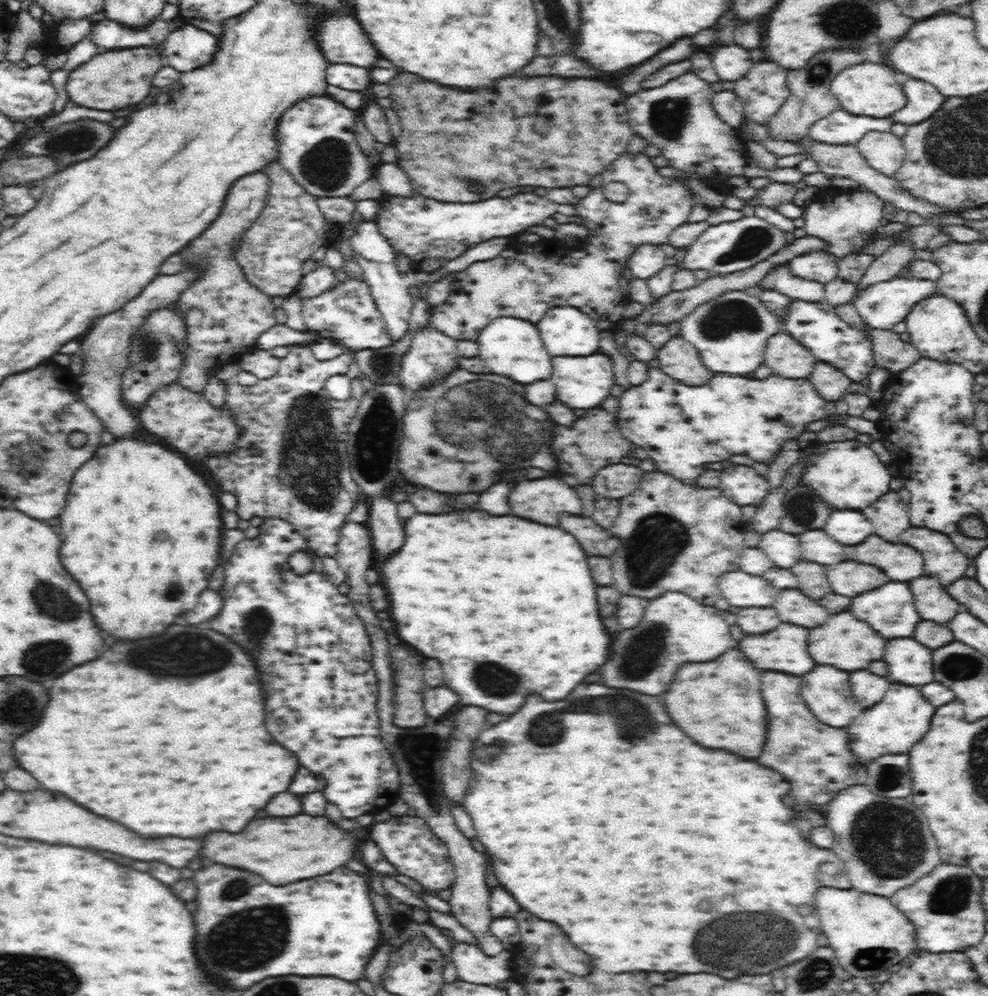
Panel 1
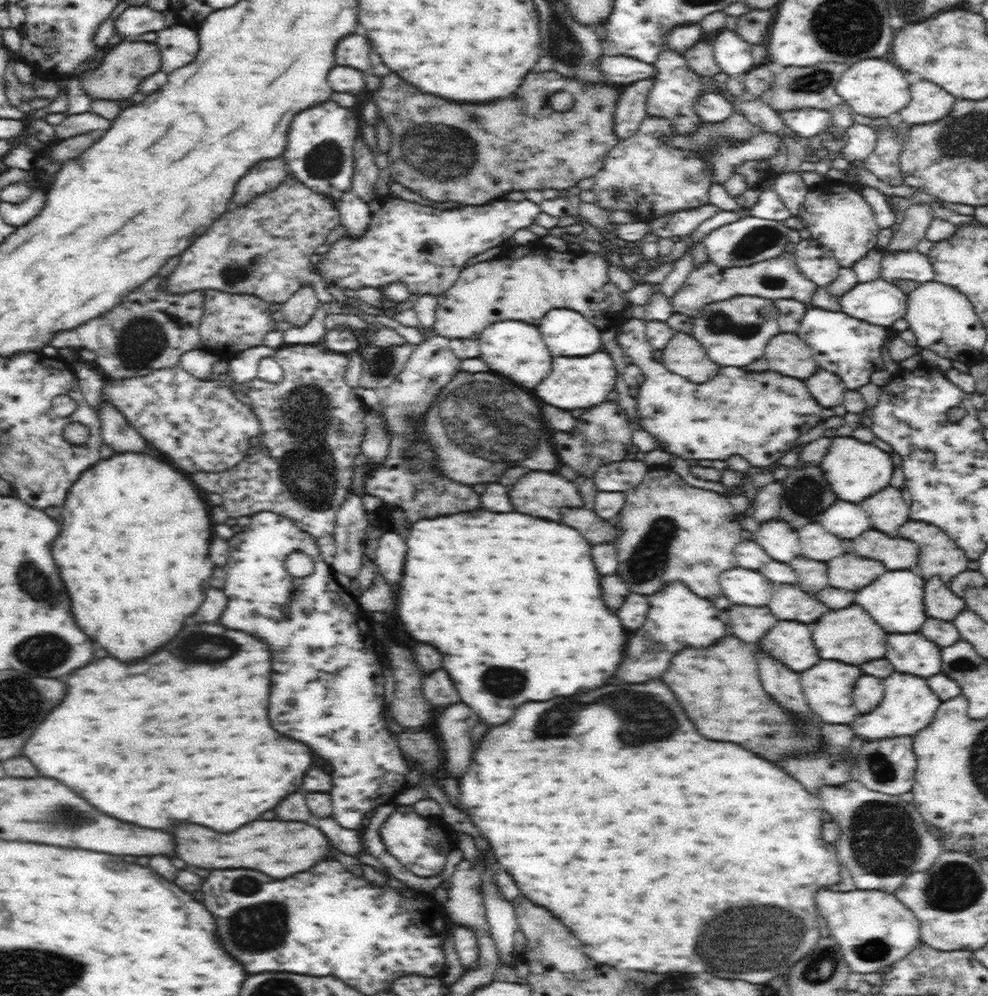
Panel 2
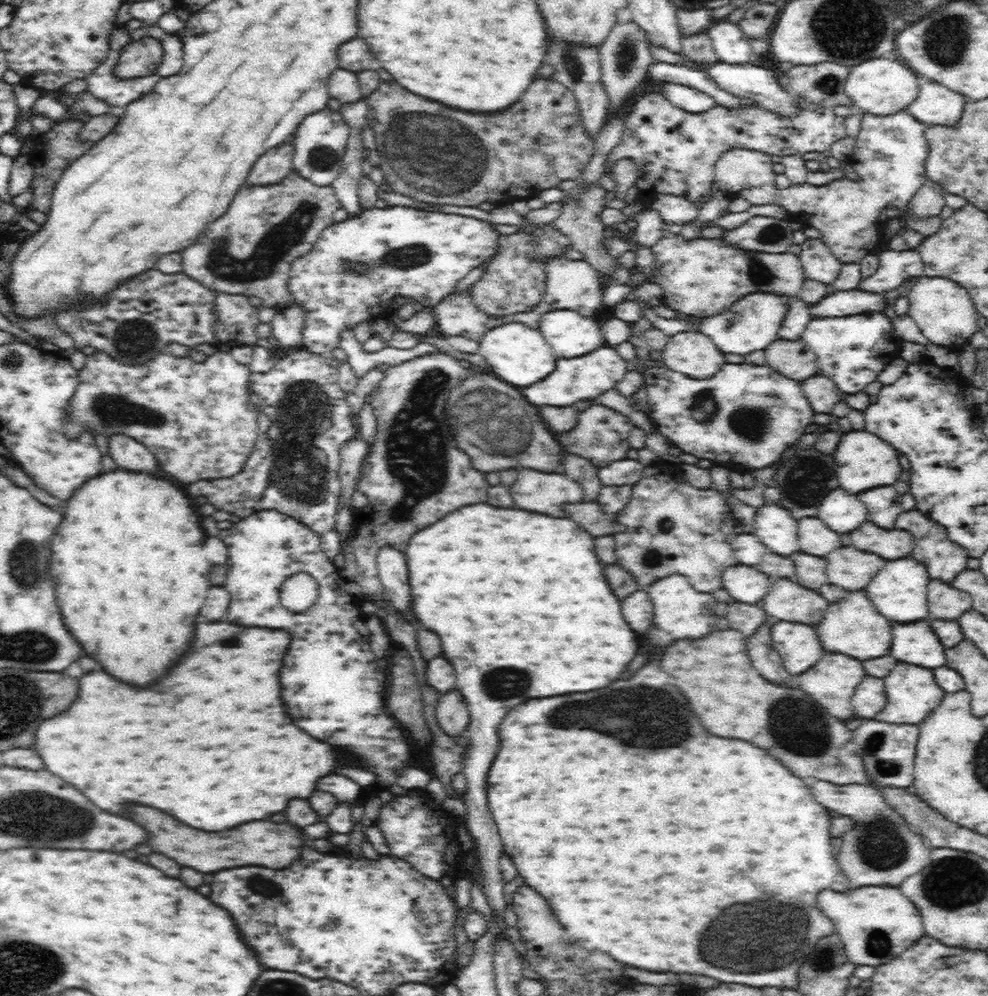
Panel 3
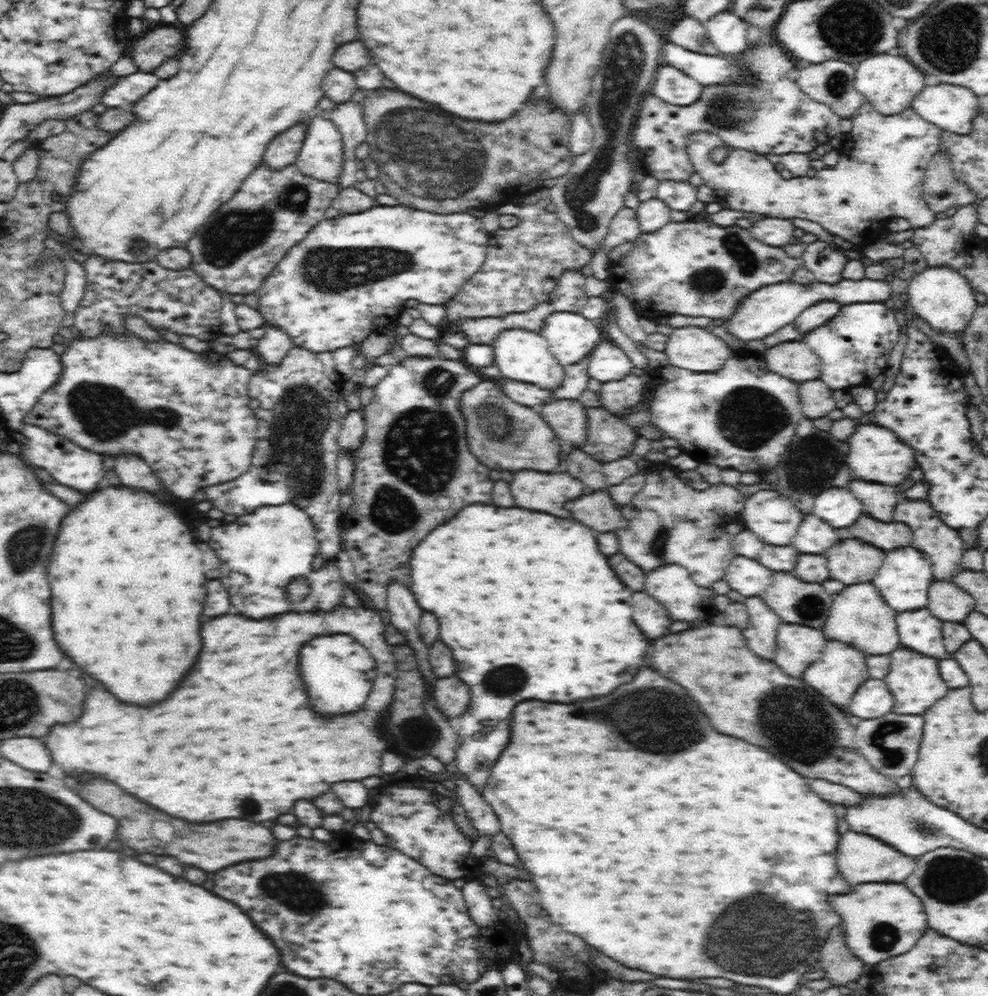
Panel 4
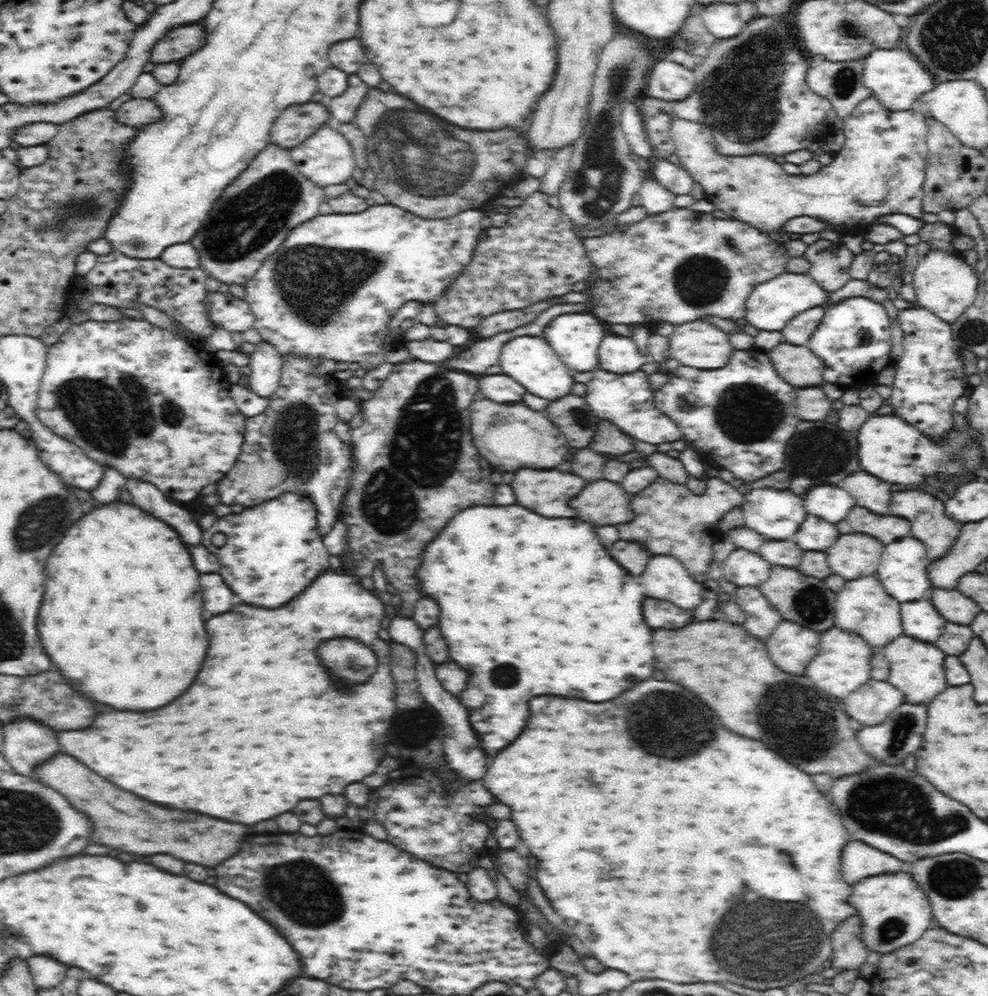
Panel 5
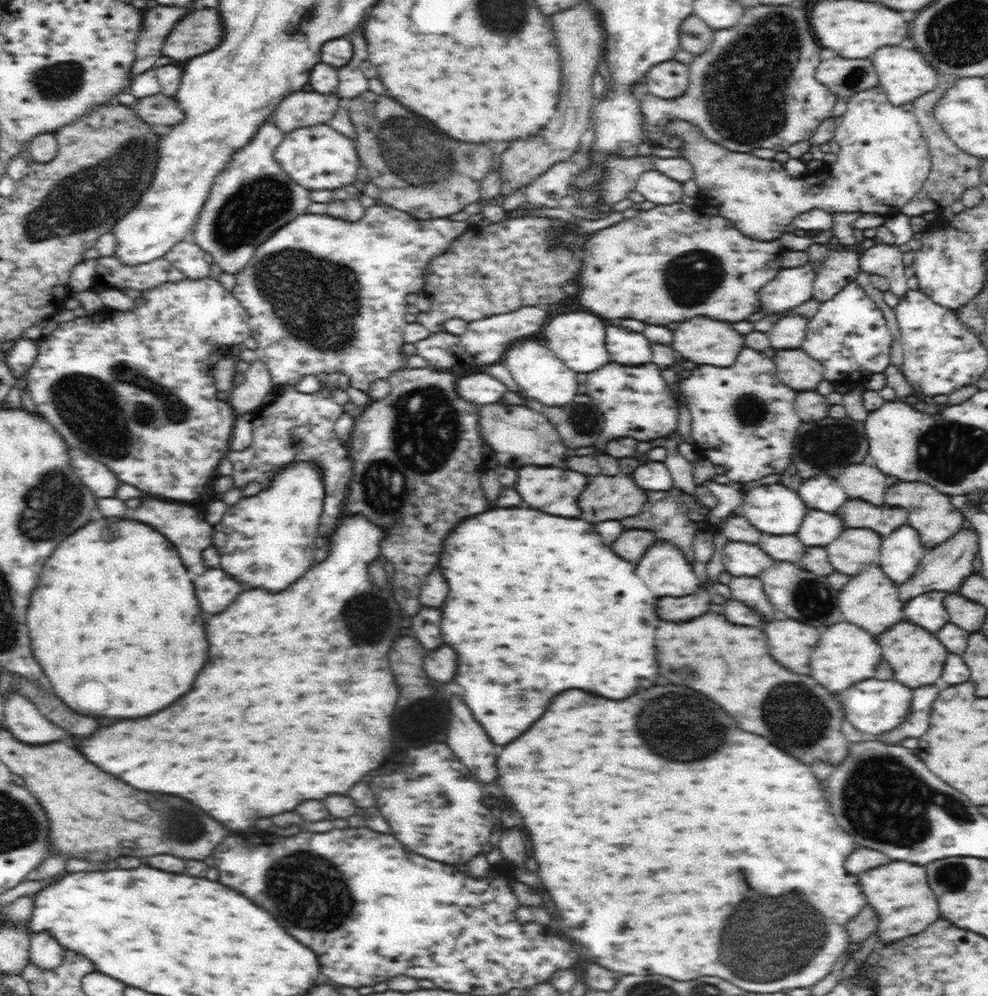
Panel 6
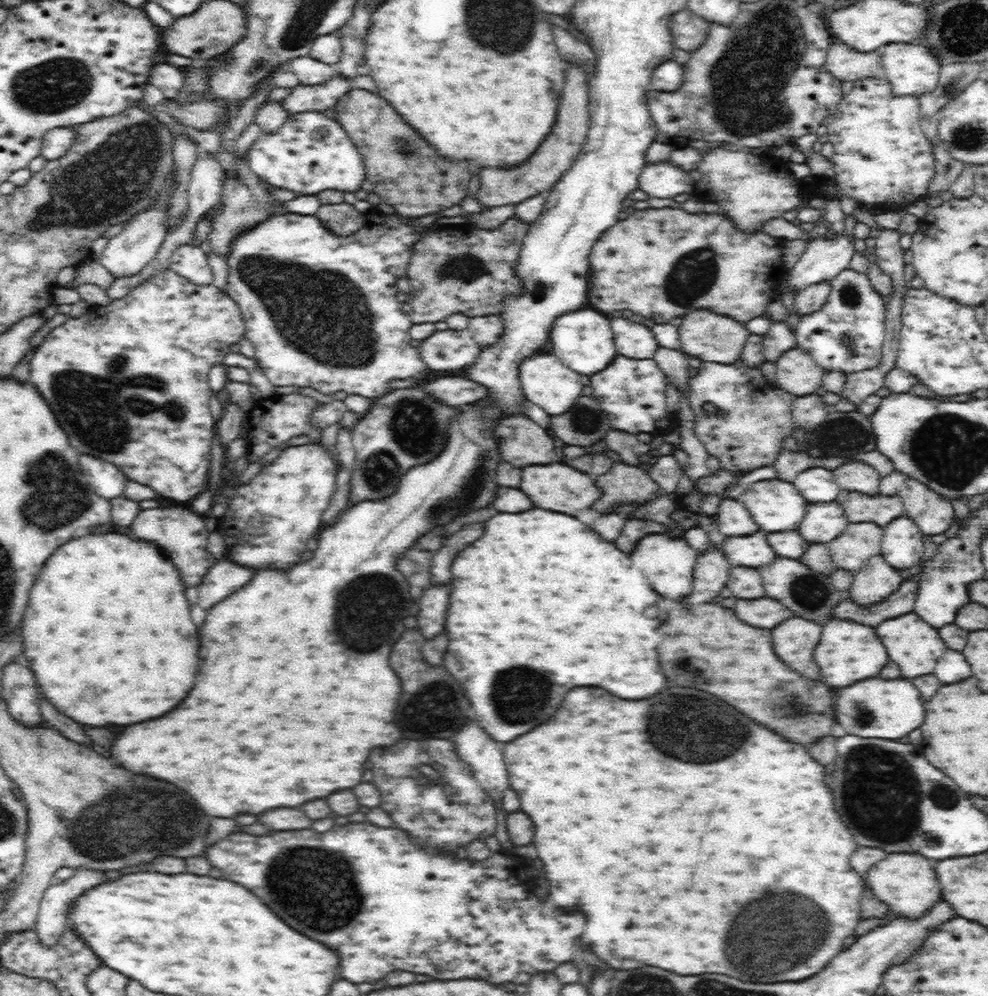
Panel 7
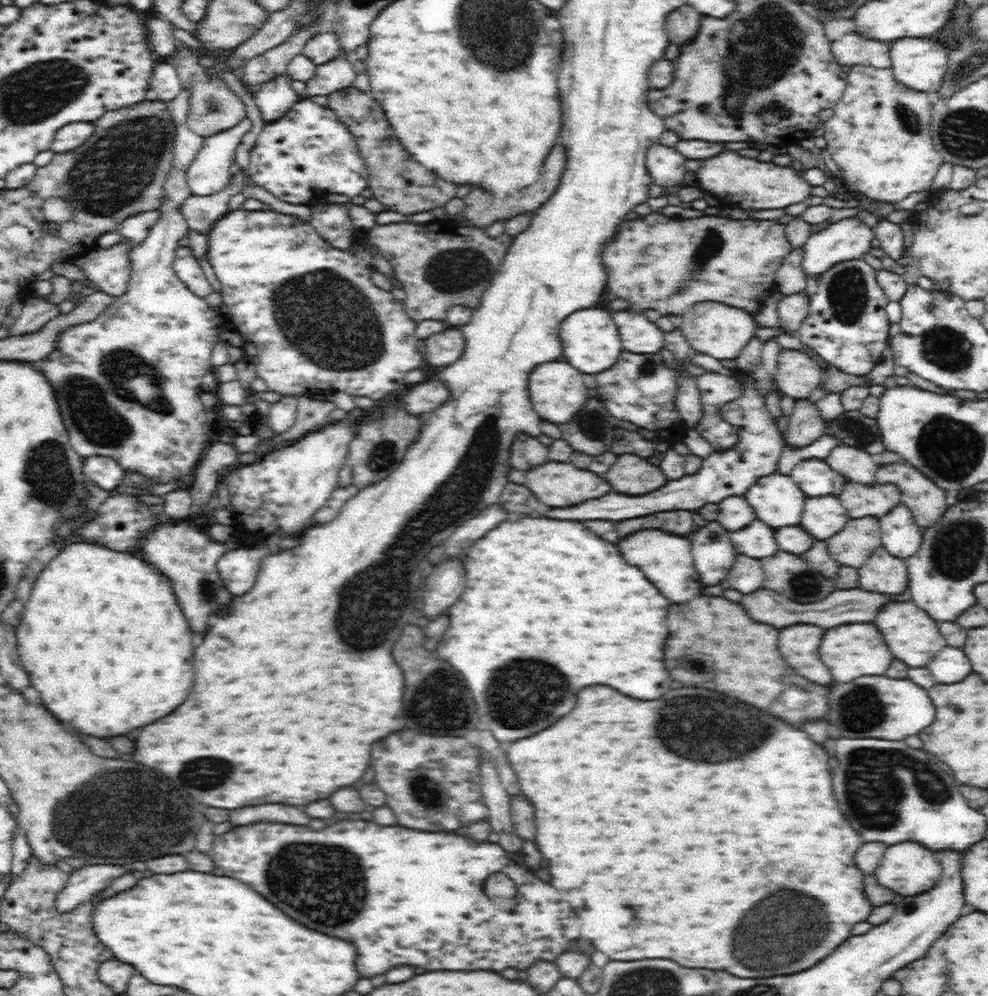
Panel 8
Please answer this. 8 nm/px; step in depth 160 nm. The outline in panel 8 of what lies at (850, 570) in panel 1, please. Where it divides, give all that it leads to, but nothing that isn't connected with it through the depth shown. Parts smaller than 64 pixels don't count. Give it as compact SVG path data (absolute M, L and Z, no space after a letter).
M867 516L864 520L850 520L832 540L826 540L826 544L839 566L859 569L882 544L879 518Z

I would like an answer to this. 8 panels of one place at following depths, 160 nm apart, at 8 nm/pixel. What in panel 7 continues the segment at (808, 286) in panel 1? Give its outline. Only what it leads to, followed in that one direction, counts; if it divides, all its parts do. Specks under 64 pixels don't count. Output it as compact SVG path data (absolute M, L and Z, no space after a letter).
M682 208L637 210L608 228L591 248L588 256L592 264L592 278L588 282L590 304L600 312L632 310L634 314L654 318L658 324L696 308L708 308L738 322L748 322L768 308L775 299L776 286L787 272L782 260L784 241L764 231L742 232L732 220L720 214L688 214Z

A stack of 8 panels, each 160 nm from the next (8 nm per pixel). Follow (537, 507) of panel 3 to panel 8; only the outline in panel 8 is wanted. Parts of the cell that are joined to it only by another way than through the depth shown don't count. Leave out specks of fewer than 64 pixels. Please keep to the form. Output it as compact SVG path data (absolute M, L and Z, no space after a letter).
M546 462L544 466L528 470L526 472L526 486L536 494L536 498L542 504L554 506L554 508L574 506L574 504L580 504L590 498L600 498L612 490L612 488L608 488L608 482L604 482L600 476L596 476L592 472L578 470L566 462Z

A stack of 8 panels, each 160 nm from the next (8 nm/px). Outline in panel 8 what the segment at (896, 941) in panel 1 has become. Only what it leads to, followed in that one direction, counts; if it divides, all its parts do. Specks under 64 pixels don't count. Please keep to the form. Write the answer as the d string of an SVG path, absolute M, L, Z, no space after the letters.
M920 843L896 844L890 846L880 861L880 866L876 868L874 876L882 888L897 892L900 896L918 896L930 891L935 883L939 882L943 868L940 862L934 858L934 851L928 850Z

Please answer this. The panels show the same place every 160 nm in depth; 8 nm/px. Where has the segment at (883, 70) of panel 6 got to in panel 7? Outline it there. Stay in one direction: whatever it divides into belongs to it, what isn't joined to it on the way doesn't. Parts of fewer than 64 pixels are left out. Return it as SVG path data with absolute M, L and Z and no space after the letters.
M885 44L881 47L880 58L884 67L884 78L892 85L896 96L923 95L932 92L939 83L941 64L928 48L918 44Z

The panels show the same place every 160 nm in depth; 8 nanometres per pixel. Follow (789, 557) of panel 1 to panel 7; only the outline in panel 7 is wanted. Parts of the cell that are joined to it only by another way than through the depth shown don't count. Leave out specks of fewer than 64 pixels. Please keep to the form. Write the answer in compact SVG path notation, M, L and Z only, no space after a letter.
M770 479L755 482L749 488L742 494L742 502L762 530L796 530L804 520L808 502L800 496L794 483Z

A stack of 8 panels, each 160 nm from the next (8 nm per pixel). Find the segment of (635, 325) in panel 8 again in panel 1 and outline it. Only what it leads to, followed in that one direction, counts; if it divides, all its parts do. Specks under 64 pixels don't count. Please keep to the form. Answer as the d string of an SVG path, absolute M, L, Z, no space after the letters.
M602 352L590 356L574 356L574 358L560 356L560 358L552 358L550 380L556 386L558 398L564 404L572 408L591 409L602 404L606 396L610 394L610 388L614 386L614 372L610 357Z

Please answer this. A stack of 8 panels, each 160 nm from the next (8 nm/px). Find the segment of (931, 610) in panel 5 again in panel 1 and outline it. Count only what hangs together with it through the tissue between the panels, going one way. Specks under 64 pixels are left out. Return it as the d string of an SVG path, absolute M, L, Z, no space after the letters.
M912 638L888 640L884 662L888 666L888 680L894 684L916 688L935 682L930 650Z

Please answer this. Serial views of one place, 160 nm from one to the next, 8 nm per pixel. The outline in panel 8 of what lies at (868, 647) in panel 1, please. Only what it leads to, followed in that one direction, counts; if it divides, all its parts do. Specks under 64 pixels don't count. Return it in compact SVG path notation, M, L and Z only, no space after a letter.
M882 545L857 571L860 581L857 586L862 590L880 594L902 594L909 588L905 560L884 552Z

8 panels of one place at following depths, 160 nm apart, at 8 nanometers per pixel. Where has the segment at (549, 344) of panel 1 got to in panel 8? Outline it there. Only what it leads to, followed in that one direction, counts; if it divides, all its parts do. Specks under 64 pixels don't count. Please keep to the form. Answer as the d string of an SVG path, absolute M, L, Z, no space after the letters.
M588 308L574 312L560 324L560 344L561 350L564 350L564 358L578 368L578 371L584 374L598 374L602 370L608 370L616 364L622 352L620 336L616 334L618 330L614 328L614 320L610 312L600 310L600 308Z

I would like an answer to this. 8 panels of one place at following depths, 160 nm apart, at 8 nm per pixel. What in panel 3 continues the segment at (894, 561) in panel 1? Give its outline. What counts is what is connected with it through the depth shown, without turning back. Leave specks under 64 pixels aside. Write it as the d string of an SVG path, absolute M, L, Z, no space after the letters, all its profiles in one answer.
M864 522L850 534L852 546L874 552L882 558L906 558L912 552L912 536L904 530L884 530L872 522Z

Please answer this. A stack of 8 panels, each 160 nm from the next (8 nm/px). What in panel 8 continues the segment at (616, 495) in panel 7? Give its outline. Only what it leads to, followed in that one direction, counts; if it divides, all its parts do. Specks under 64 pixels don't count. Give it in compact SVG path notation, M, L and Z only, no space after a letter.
M636 454L618 456L616 464L606 472L606 480L616 492L630 496L648 494L666 484L662 469L645 458L638 458Z

